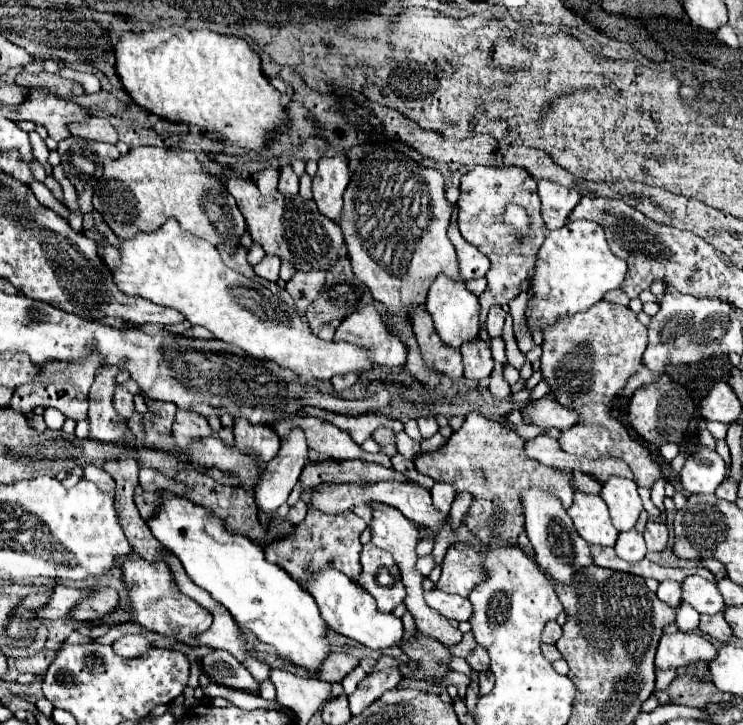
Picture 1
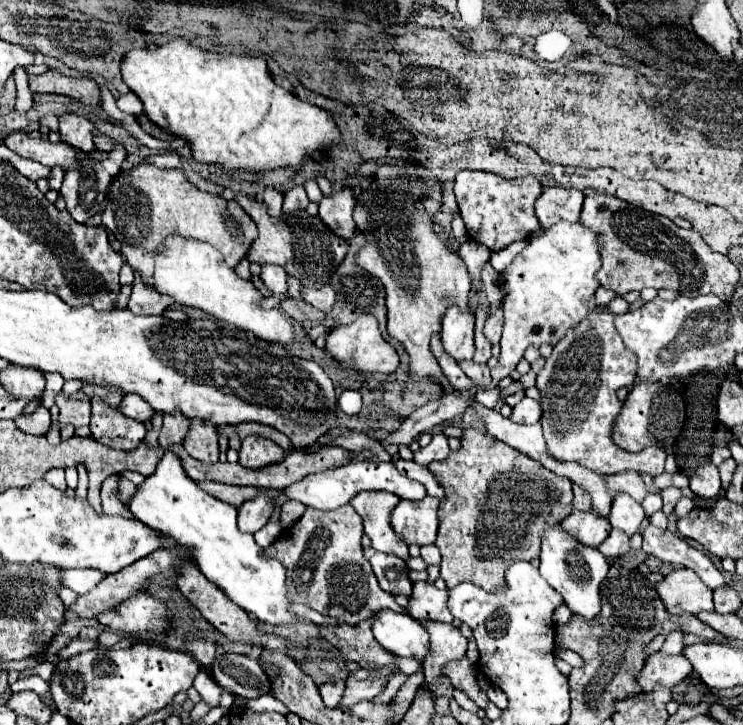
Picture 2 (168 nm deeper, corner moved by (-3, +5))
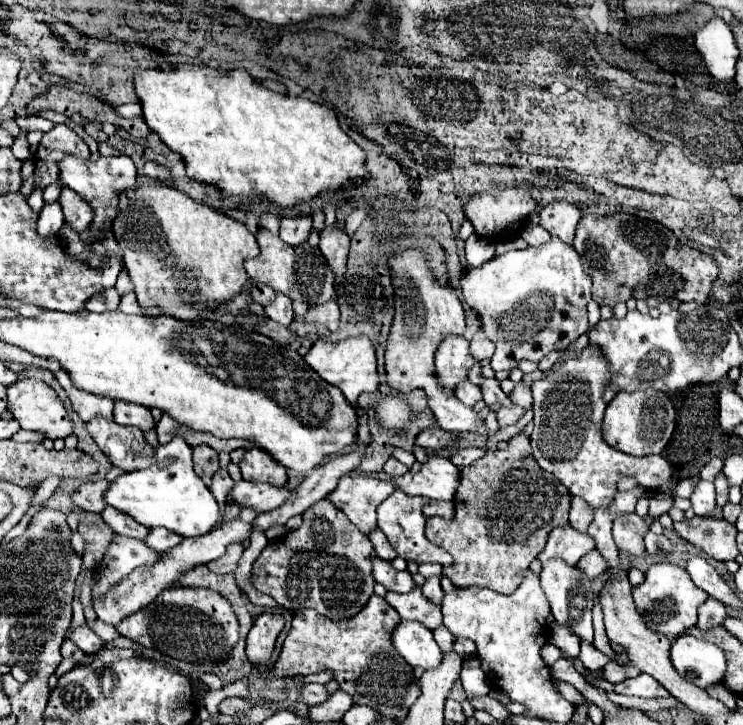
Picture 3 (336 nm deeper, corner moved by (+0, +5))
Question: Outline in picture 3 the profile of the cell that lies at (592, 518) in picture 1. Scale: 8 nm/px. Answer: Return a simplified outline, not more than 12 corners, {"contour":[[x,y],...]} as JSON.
{"contour":[[570,525],[550,533],[536,559],[562,559],[576,565],[594,539]]}

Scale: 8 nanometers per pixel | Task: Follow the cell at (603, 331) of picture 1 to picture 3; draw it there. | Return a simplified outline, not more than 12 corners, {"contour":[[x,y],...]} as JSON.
{"contour":[[594,347],[532,383],[532,455],[572,497],[608,507],[622,477],[658,491],[662,455],[600,435],[610,365]]}

